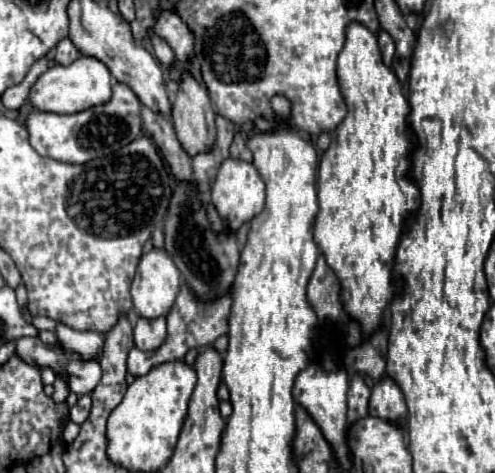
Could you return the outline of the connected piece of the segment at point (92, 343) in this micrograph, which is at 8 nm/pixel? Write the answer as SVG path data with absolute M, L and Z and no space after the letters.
M59 325L57 327L57 339L59 343L69 349L69 351L77 351L81 353L83 359L95 359L101 351L101 343L103 337L95 331L75 331L67 325Z

